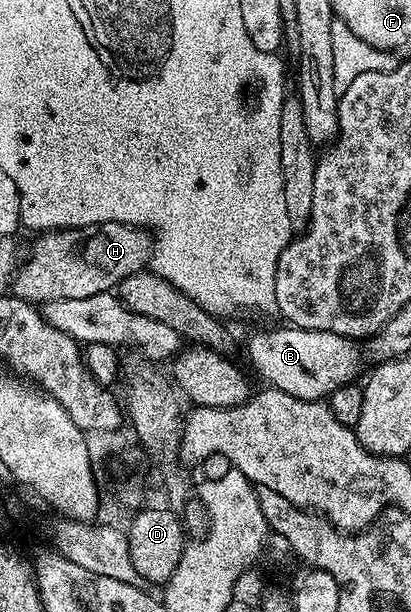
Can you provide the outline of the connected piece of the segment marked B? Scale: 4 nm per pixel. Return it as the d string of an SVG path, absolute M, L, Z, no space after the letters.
M284 325L282 329L254 334L246 345L246 353L257 373L269 386L284 391L293 398L320 401L329 398L340 387L357 382L362 369L362 353L349 337L340 337L328 331L296 328Z

